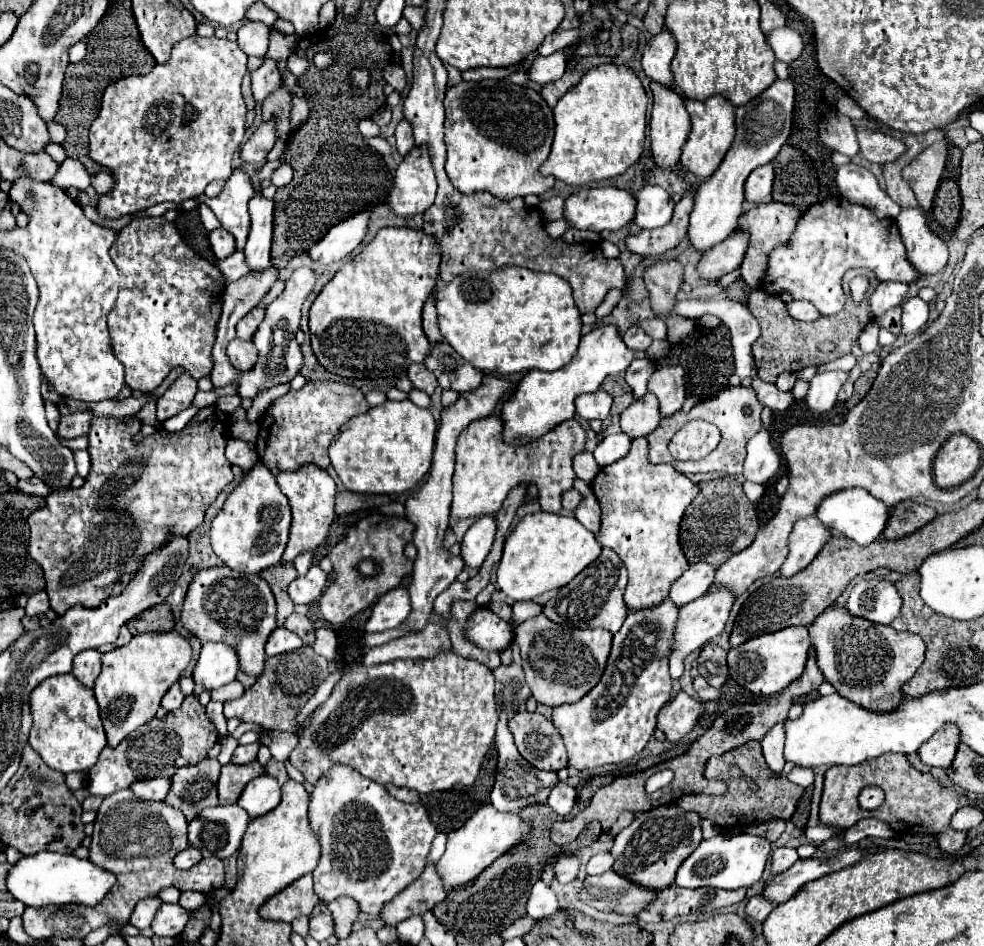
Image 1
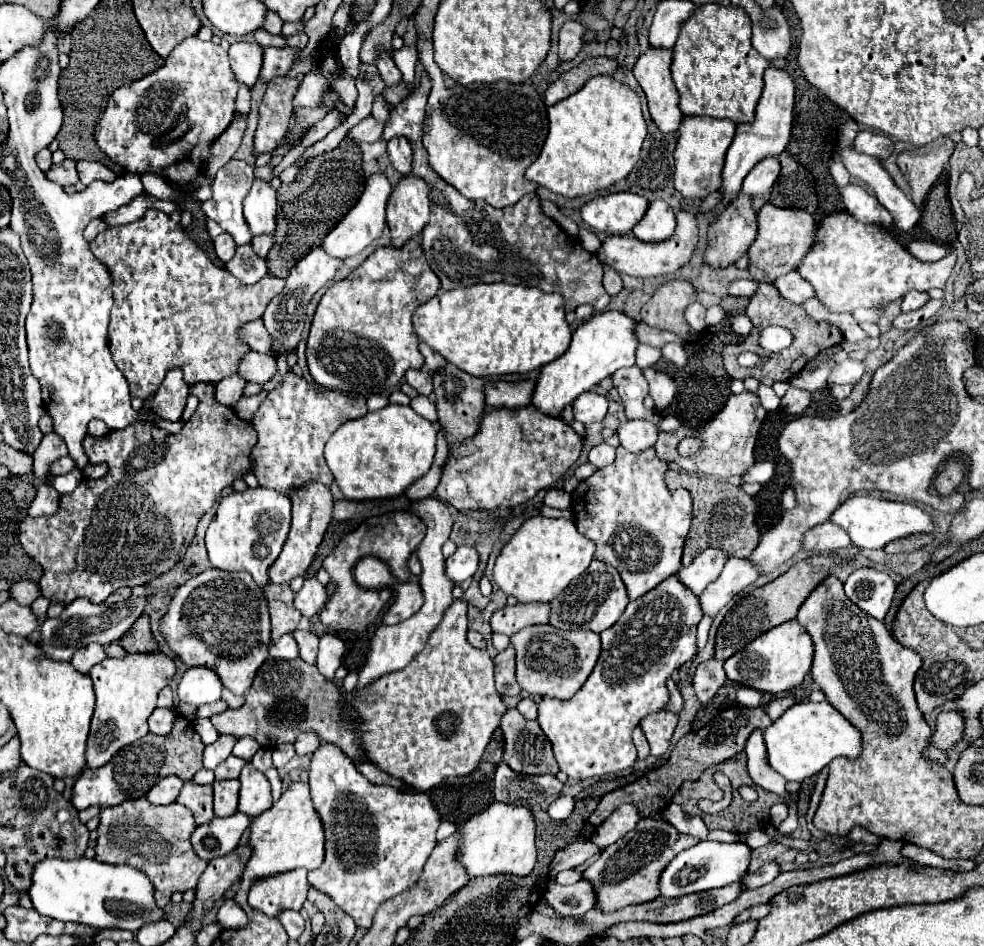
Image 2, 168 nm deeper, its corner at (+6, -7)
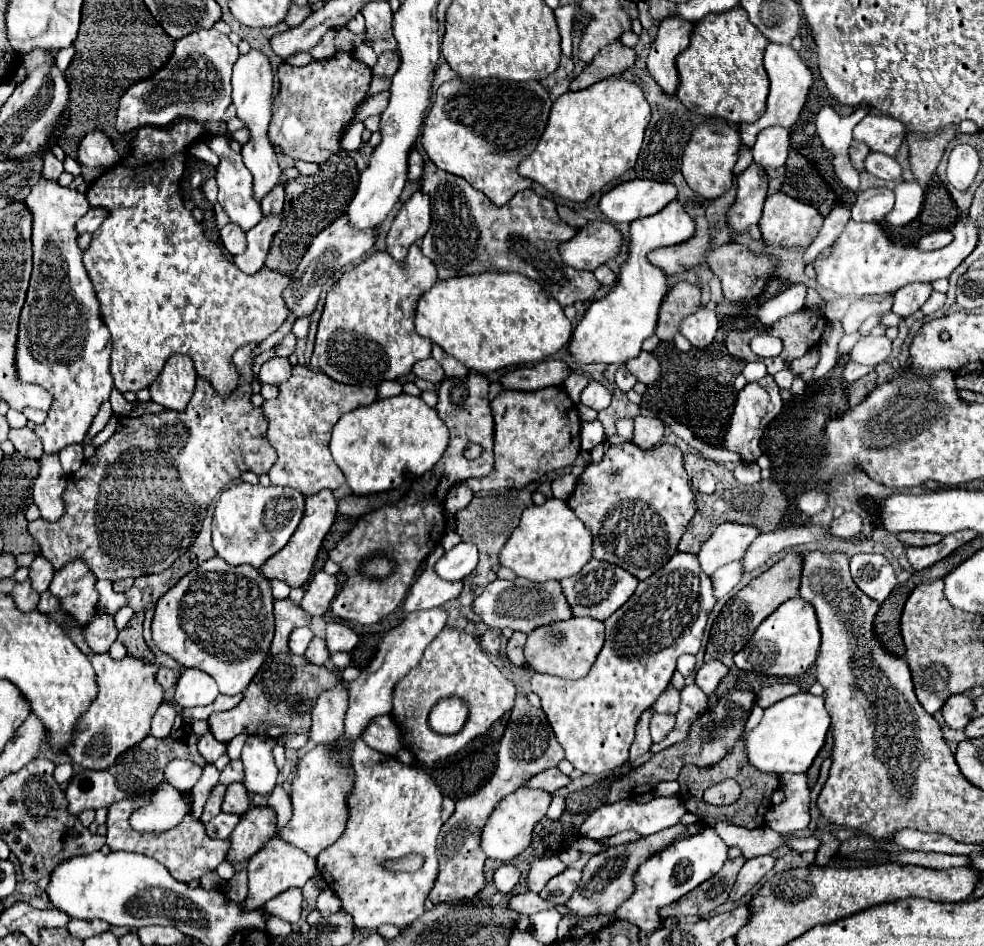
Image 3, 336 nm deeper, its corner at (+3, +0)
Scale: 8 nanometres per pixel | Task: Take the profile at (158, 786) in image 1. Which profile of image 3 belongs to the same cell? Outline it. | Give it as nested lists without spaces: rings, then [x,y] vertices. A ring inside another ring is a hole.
[[[173,759],[165,769],[165,781],[169,781],[175,789],[189,793],[193,785],[199,781],[203,767],[193,765],[193,761],[181,761]]]

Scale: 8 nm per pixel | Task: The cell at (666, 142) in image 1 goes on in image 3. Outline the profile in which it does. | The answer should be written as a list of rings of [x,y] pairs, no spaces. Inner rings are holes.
[[[669,15],[661,21],[657,39],[651,45],[647,57],[647,69],[651,77],[661,85],[661,89],[669,95],[677,91],[677,81],[679,81],[675,69],[675,57],[689,47],[689,37],[693,33],[693,27],[695,27],[693,21]]]

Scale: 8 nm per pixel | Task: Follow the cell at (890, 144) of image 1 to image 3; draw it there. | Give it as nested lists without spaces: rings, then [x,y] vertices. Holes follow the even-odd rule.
[[[869,113],[855,129],[853,139],[869,145],[875,153],[885,153],[889,157],[895,157],[903,137],[907,133],[907,127],[889,115],[873,115]]]

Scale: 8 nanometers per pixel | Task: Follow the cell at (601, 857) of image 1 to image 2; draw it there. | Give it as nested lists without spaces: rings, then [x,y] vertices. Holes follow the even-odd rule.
[[[564,870],[564,872],[560,872],[560,874],[556,876],[554,882],[562,884],[562,886],[568,886],[568,884],[576,884],[580,878],[584,878],[582,872],[578,872],[578,870]]]

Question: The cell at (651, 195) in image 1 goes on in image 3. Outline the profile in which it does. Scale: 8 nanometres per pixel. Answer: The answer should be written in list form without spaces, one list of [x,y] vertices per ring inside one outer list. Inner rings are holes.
[[[673,201],[669,203],[663,211],[659,211],[657,215],[649,215],[645,219],[637,219],[631,221],[629,225],[629,239],[627,239],[627,259],[625,263],[621,263],[619,271],[617,271],[617,281],[615,287],[599,301],[593,301],[589,305],[589,309],[585,311],[583,319],[577,323],[575,331],[573,331],[573,339],[571,339],[571,355],[579,361],[579,363],[625,363],[633,357],[637,357],[641,353],[641,343],[645,337],[651,337],[655,333],[657,327],[657,317],[659,317],[659,309],[663,303],[663,297],[669,291],[669,283],[667,283],[667,275],[663,269],[659,269],[657,265],[649,263],[647,255],[653,249],[659,247],[673,247],[673,245],[683,245],[685,241],[689,241],[695,233],[695,223],[689,217],[689,213],[683,209],[681,203]]]

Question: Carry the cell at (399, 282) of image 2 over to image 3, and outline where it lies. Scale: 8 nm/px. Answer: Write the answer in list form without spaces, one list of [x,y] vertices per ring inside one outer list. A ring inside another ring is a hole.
[[[417,245],[409,249],[405,261],[395,261],[389,253],[373,253],[355,269],[343,273],[343,277],[327,293],[327,303],[319,319],[317,341],[311,355],[311,365],[331,379],[349,385],[369,385],[379,387],[387,379],[399,379],[411,373],[415,361],[431,357],[431,341],[415,333],[415,305],[421,295],[437,283],[435,265],[421,253]]]

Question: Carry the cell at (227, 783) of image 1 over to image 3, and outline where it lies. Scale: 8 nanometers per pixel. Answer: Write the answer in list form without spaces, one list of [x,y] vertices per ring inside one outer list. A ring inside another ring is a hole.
[[[231,783],[227,787],[227,795],[225,795],[225,801],[223,801],[223,811],[243,815],[249,807],[251,807],[251,797],[249,797],[249,793],[245,793],[245,785],[243,783]]]

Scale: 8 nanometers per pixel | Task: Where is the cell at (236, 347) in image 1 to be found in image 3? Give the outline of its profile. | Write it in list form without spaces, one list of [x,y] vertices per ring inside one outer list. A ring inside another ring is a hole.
[[[275,357],[267,363],[263,363],[261,371],[259,371],[259,381],[261,383],[269,383],[269,385],[281,385],[281,381],[287,381],[291,377],[291,363],[289,359],[281,359]]]

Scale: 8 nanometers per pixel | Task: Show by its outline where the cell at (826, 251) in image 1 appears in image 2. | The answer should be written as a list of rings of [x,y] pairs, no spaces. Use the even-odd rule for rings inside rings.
[[[834,212],[818,224],[814,244],[802,258],[798,274],[812,284],[814,298],[830,312],[852,312],[860,306],[870,308],[898,300],[910,290],[926,292],[930,288],[944,288],[954,262],[954,252],[934,264],[920,262],[886,228],[862,224],[846,212]]]

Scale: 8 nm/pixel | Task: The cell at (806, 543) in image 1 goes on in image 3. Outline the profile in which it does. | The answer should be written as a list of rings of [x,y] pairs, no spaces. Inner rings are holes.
[[[843,513],[839,519],[833,519],[829,525],[831,533],[837,537],[853,537],[855,533],[863,531],[863,521],[857,513]]]

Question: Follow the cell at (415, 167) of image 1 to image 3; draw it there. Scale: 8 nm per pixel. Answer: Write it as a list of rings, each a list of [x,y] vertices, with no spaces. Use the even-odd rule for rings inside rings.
[[[417,191],[407,203],[403,203],[401,211],[397,213],[387,233],[387,253],[391,253],[395,261],[403,261],[407,257],[409,247],[423,239],[429,225],[431,225],[429,195]]]

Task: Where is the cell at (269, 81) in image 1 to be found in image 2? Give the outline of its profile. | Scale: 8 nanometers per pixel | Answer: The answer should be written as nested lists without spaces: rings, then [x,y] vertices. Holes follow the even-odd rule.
[[[288,46],[286,48],[264,48],[264,62],[262,62],[260,80],[268,82],[276,76],[284,76],[290,70],[294,58],[296,58],[296,52]]]

